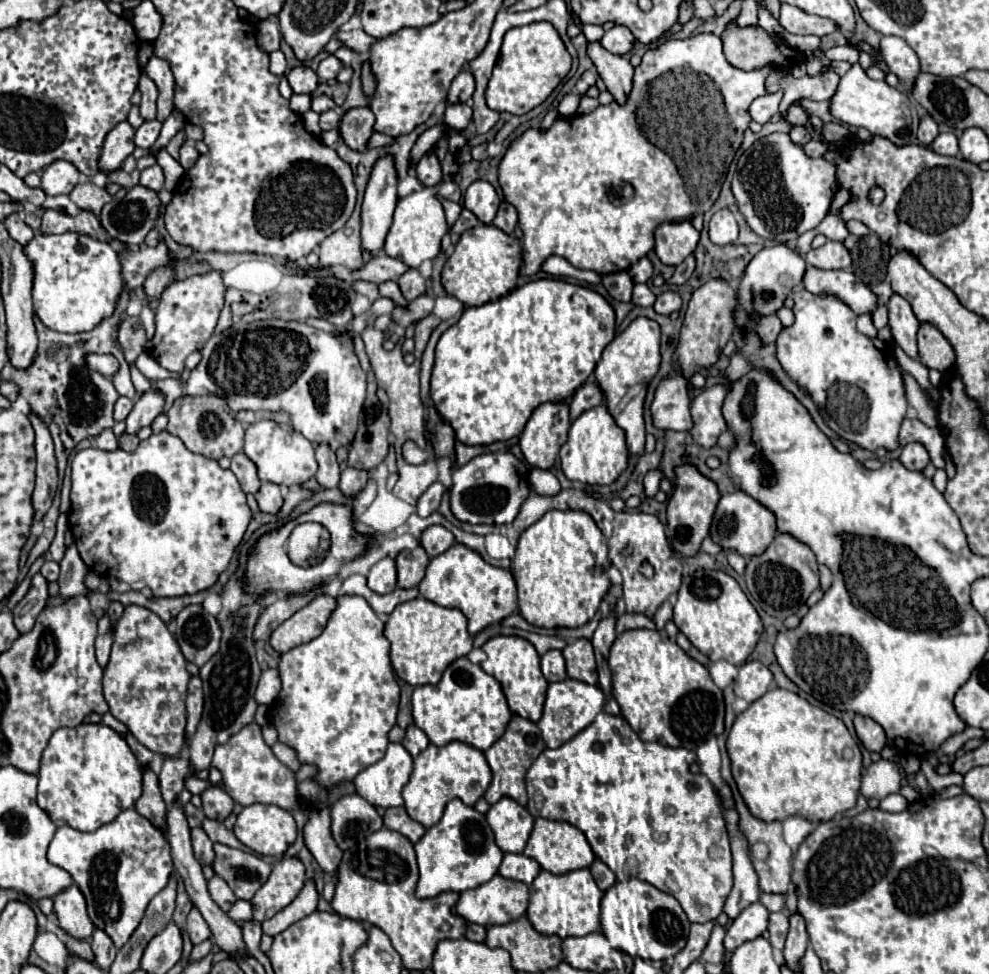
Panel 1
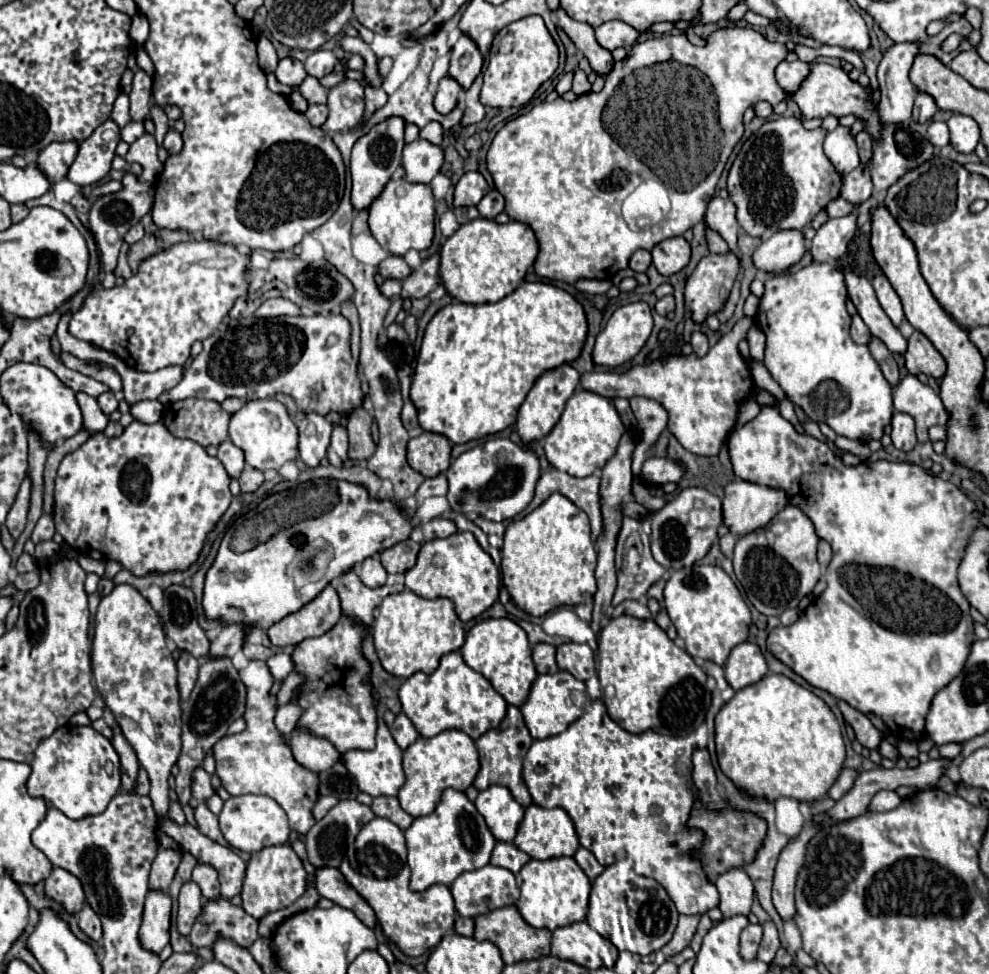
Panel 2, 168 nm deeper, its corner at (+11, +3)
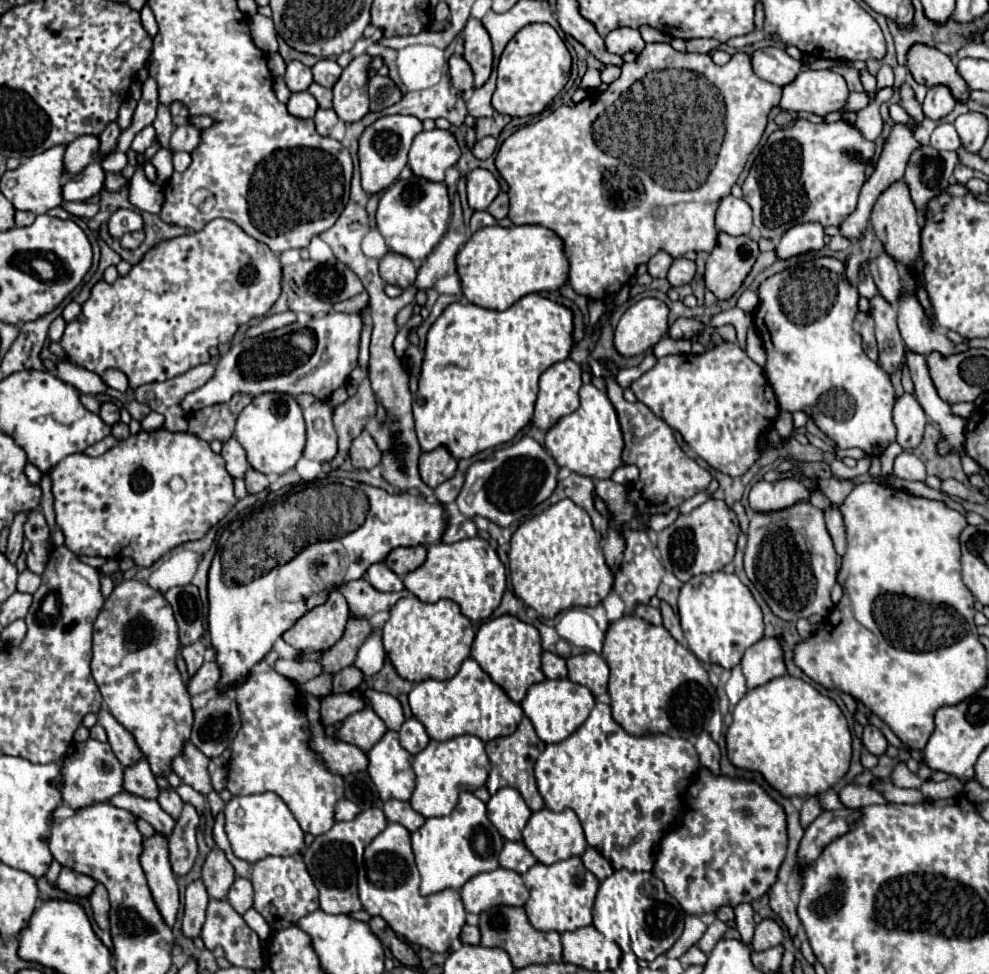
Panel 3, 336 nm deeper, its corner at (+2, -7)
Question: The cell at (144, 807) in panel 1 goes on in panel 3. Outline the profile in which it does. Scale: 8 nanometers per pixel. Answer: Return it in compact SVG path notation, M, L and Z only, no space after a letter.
M101 709L97 713L97 717L99 717L99 723L105 727L107 737L109 737L109 745L115 751L115 755L123 767L129 767L129 765L133 765L133 761L139 761L143 757L133 735L121 723L117 723L117 719L109 711Z

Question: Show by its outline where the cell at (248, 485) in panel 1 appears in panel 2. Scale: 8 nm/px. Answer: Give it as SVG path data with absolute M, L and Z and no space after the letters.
M226 439L218 445L218 459L222 461L222 465L230 477L240 477L240 471L244 469L244 453L230 439Z

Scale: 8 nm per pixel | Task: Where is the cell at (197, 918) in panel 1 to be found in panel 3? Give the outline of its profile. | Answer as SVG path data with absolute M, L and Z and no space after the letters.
M193 881L185 891L185 915L183 915L183 935L189 939L197 939L201 935L201 927L205 923L209 895L201 881Z

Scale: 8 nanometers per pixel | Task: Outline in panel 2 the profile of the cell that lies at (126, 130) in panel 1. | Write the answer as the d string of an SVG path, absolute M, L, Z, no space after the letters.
M106 119L102 125L94 129L94 133L88 139L80 143L78 155L70 165L66 179L80 187L98 183L110 171L110 163L114 159L118 141L120 141L118 125L112 119Z

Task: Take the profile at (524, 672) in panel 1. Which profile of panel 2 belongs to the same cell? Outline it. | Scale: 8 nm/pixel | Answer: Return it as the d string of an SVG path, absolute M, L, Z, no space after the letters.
M508 617L478 621L468 633L462 645L462 657L468 667L482 673L492 687L510 703L520 707L528 697L528 691L536 679L536 669L532 663L532 649L526 639L526 631Z

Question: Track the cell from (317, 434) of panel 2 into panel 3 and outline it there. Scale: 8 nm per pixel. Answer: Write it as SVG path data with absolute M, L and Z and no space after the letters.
M315 401L303 411L307 423L305 459L329 463L337 453L337 433L331 423L331 407L325 401Z

